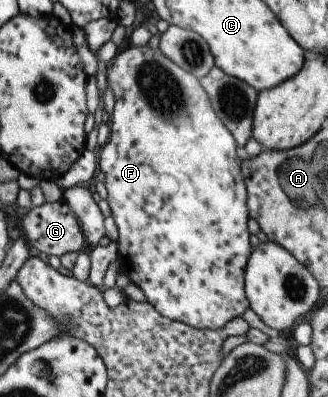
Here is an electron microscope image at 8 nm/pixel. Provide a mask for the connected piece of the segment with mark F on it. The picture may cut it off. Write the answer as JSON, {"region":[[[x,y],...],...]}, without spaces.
{"region":[[[131,43],[128,47],[124,47],[122,52],[115,55],[106,67],[104,75],[107,86],[110,87],[114,97],[114,106],[110,115],[109,134],[104,145],[99,147],[98,169],[104,174],[103,185],[107,193],[105,200],[109,205],[111,217],[118,232],[115,241],[118,269],[126,274],[130,283],[142,290],[146,302],[164,317],[181,321],[191,328],[205,330],[221,328],[226,322],[240,316],[249,307],[243,290],[243,271],[252,248],[248,242],[249,233],[246,228],[249,213],[246,207],[244,180],[239,165],[240,151],[232,134],[225,125],[222,125],[210,107],[206,92],[202,91],[202,87],[198,85],[199,80],[170,61],[158,48],[151,49],[148,44],[136,46]]]}

